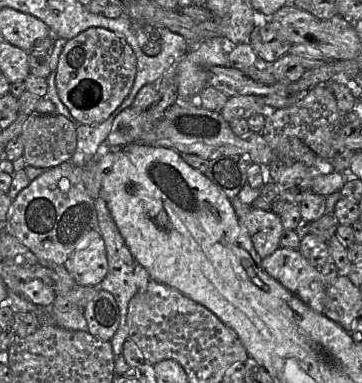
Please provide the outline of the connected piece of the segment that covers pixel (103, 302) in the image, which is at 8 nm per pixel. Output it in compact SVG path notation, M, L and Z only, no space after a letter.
M99 290L84 308L88 332L102 341L110 341L120 324L120 312L114 296Z

